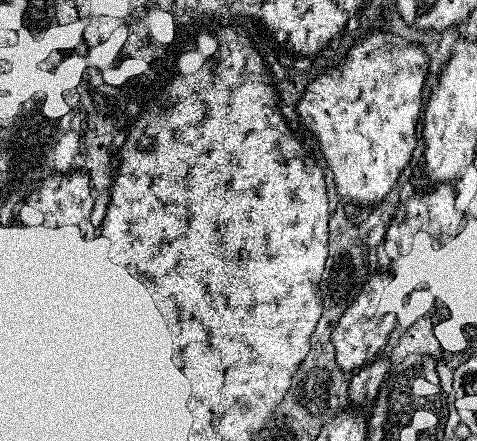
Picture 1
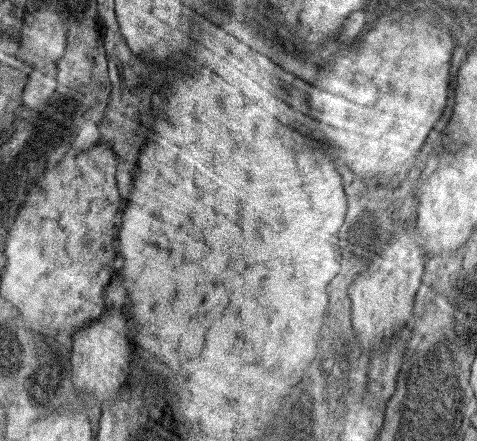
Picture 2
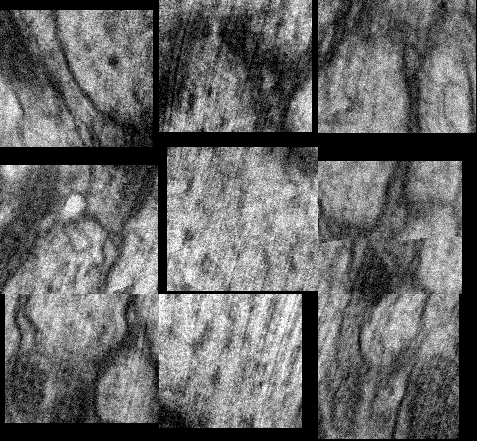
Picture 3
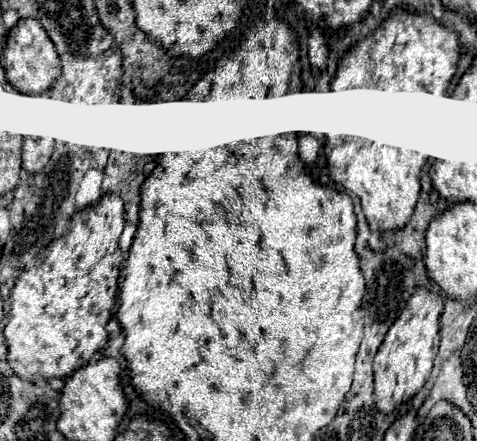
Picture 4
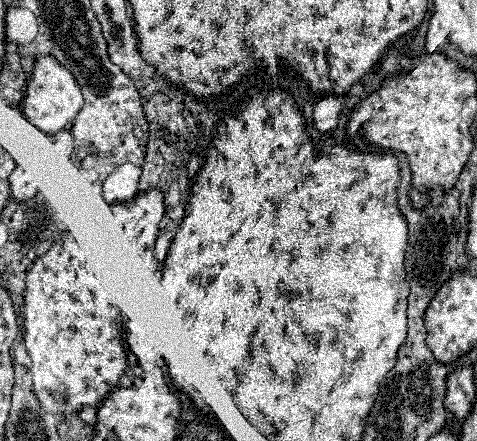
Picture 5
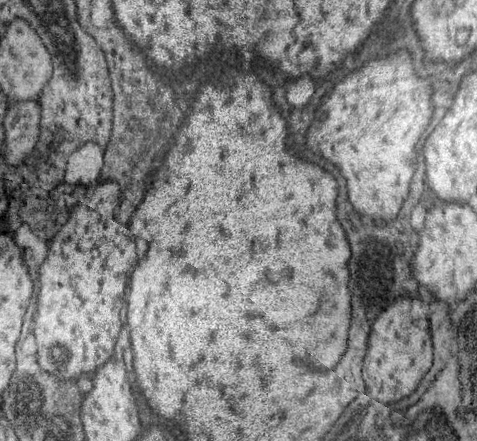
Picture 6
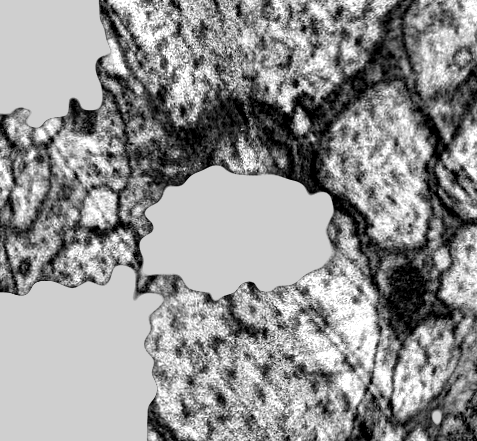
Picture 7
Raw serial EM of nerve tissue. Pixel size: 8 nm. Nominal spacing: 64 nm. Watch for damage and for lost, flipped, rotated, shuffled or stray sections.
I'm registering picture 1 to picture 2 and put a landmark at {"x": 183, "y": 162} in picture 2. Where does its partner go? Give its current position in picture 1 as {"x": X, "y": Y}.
{"x": 154, "y": 192}

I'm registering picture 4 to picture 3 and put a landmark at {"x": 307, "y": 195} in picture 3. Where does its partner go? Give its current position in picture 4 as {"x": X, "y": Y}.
{"x": 329, "y": 216}

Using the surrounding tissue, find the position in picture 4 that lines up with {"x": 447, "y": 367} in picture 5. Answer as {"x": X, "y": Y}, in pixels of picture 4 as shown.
{"x": 387, "y": 426}

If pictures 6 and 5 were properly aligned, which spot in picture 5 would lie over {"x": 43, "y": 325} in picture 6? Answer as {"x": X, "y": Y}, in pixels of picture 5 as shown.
{"x": 34, "y": 366}

